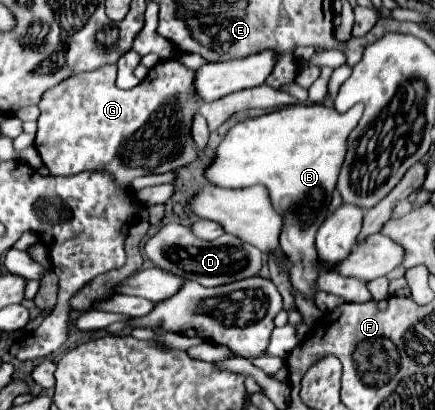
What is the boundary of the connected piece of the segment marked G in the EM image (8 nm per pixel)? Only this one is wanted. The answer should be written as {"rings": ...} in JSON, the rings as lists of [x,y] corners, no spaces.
{"rings":[[[181,54],[181,62],[177,58],[161,60],[149,70],[147,78],[131,90],[119,90],[115,86],[117,66],[109,64],[93,72],[71,76],[45,92],[43,100],[39,102],[41,116],[35,146],[41,152],[43,164],[49,168],[49,172],[55,176],[69,176],[83,170],[107,170],[121,186],[129,186],[137,176],[163,174],[195,162],[199,154],[189,128],[193,116],[197,114],[199,100],[197,92],[193,92],[193,76],[201,64],[207,64],[207,60],[197,54]]]}

